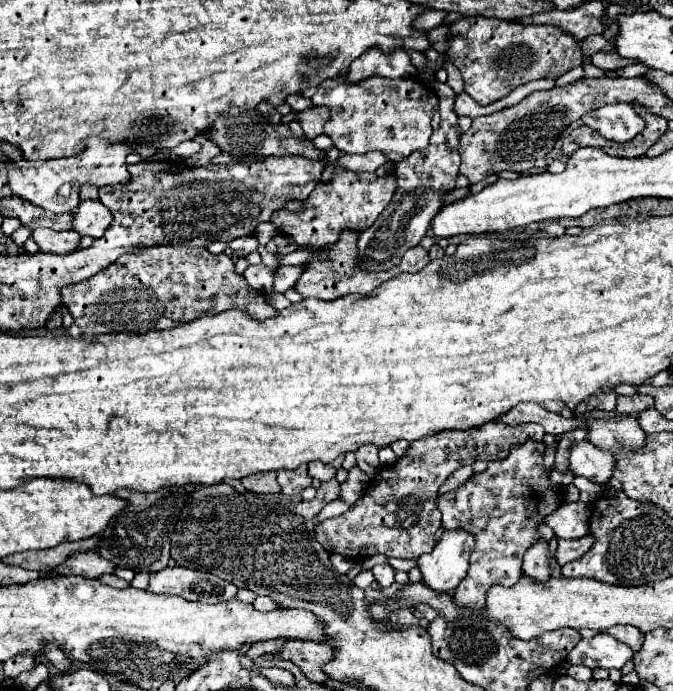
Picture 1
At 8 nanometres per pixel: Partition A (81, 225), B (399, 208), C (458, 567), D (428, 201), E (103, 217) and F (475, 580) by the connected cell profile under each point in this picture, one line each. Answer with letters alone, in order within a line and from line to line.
A E
B D
C
F

